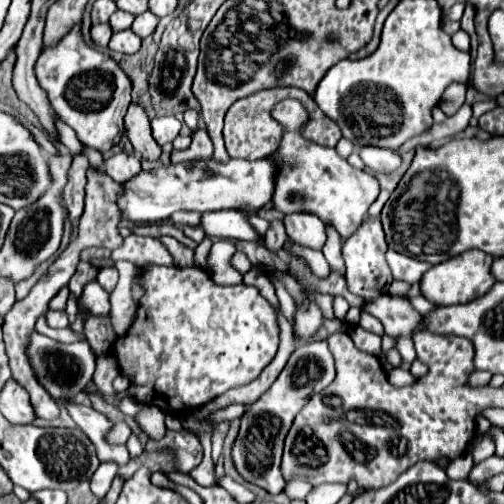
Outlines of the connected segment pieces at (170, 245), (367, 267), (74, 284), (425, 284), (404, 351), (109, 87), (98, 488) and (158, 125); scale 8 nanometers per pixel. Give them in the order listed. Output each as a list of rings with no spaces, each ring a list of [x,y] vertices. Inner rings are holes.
[[[162,236],[160,242],[168,248],[168,252],[172,254],[176,266],[186,268],[186,266],[192,266],[194,264],[194,252],[190,248],[184,248],[184,244],[180,244],[178,240],[174,240],[170,236]]]
[[[376,218],[364,220],[360,230],[352,238],[348,238],[342,246],[342,256],[346,262],[346,274],[344,274],[346,286],[352,294],[360,296],[364,302],[388,294],[388,286],[394,280],[392,272],[386,264],[386,258],[384,258],[386,250],[388,250],[388,244],[384,240],[384,230],[382,230],[380,220],[376,220]]]
[[[80,262],[80,264],[78,264],[78,268],[76,268],[76,272],[74,272],[74,276],[72,276],[72,282],[68,284],[70,292],[72,292],[72,294],[76,294],[76,296],[80,296],[80,294],[82,294],[84,284],[86,284],[86,282],[90,282],[90,280],[94,280],[94,278],[96,278],[96,274],[98,274],[98,270],[96,270],[96,268],[92,268],[88,262]]]
[[[468,250],[468,252],[460,254],[460,256],[454,256],[452,260],[436,264],[424,274],[424,278],[420,282],[422,294],[436,306],[472,302],[480,294],[488,292],[494,286],[494,282],[496,282],[492,272],[490,272],[492,260],[494,260],[492,256],[484,256],[484,252],[480,252],[480,250]]]
[[[398,336],[396,340],[396,350],[400,352],[402,360],[412,364],[416,360],[416,352],[414,352],[414,344],[412,344],[412,336]]]
[[[78,22],[54,46],[42,48],[34,64],[34,74],[38,84],[46,90],[56,114],[76,132],[82,144],[106,152],[120,142],[124,134],[122,120],[132,100],[132,82],[108,54],[98,52],[84,42],[82,22]]]
[[[104,462],[104,464],[100,464],[98,470],[94,472],[94,476],[92,476],[92,480],[90,480],[90,488],[92,488],[92,492],[94,492],[98,498],[104,498],[106,492],[110,490],[110,484],[112,484],[112,480],[114,480],[114,476],[116,476],[116,470],[118,470],[118,466],[116,466],[114,462]]]
[[[174,116],[152,120],[152,136],[160,146],[164,146],[166,142],[172,142],[178,136],[178,132],[180,132],[180,122]]]

